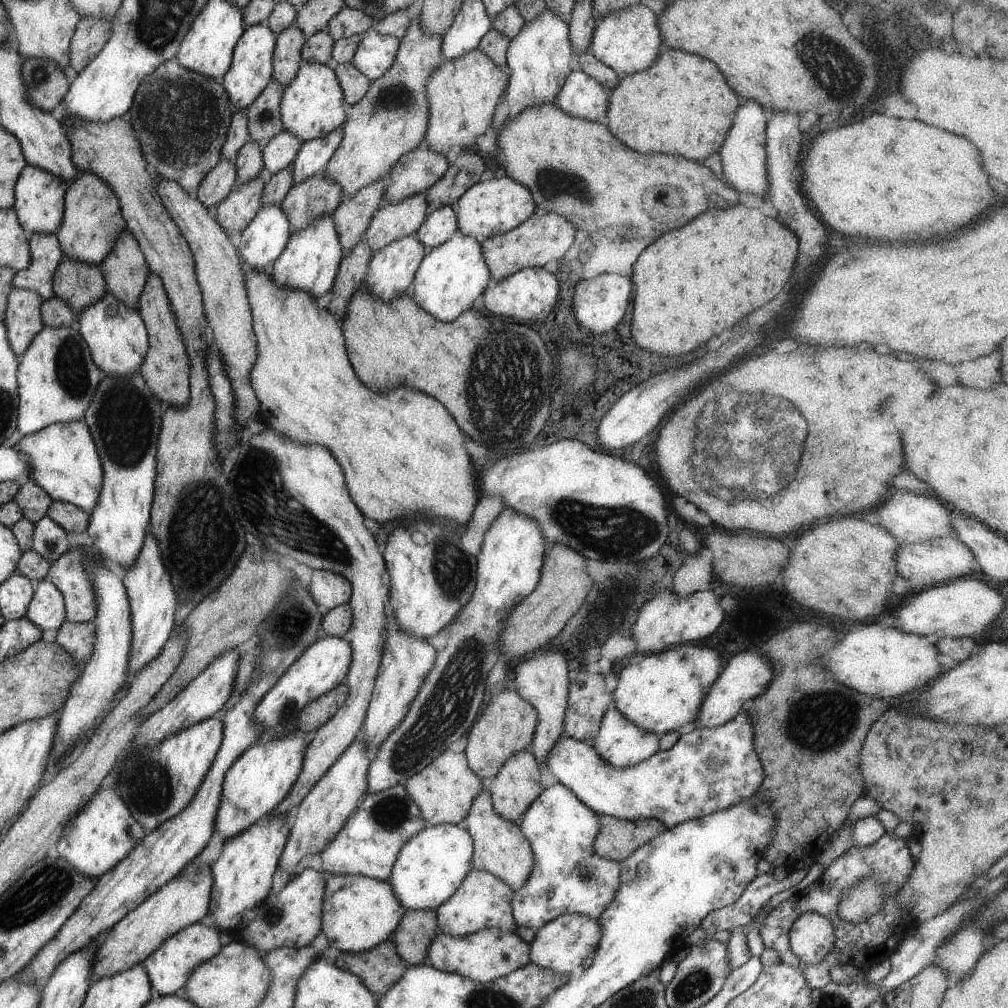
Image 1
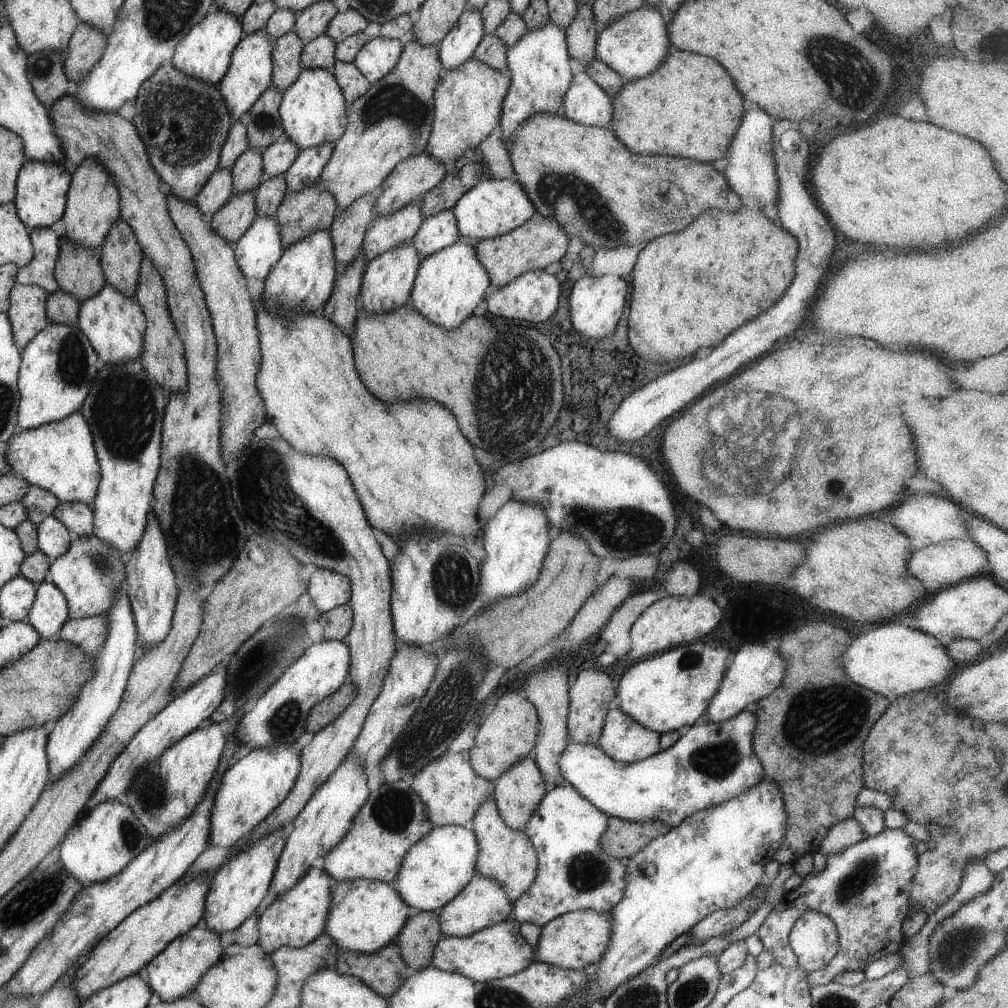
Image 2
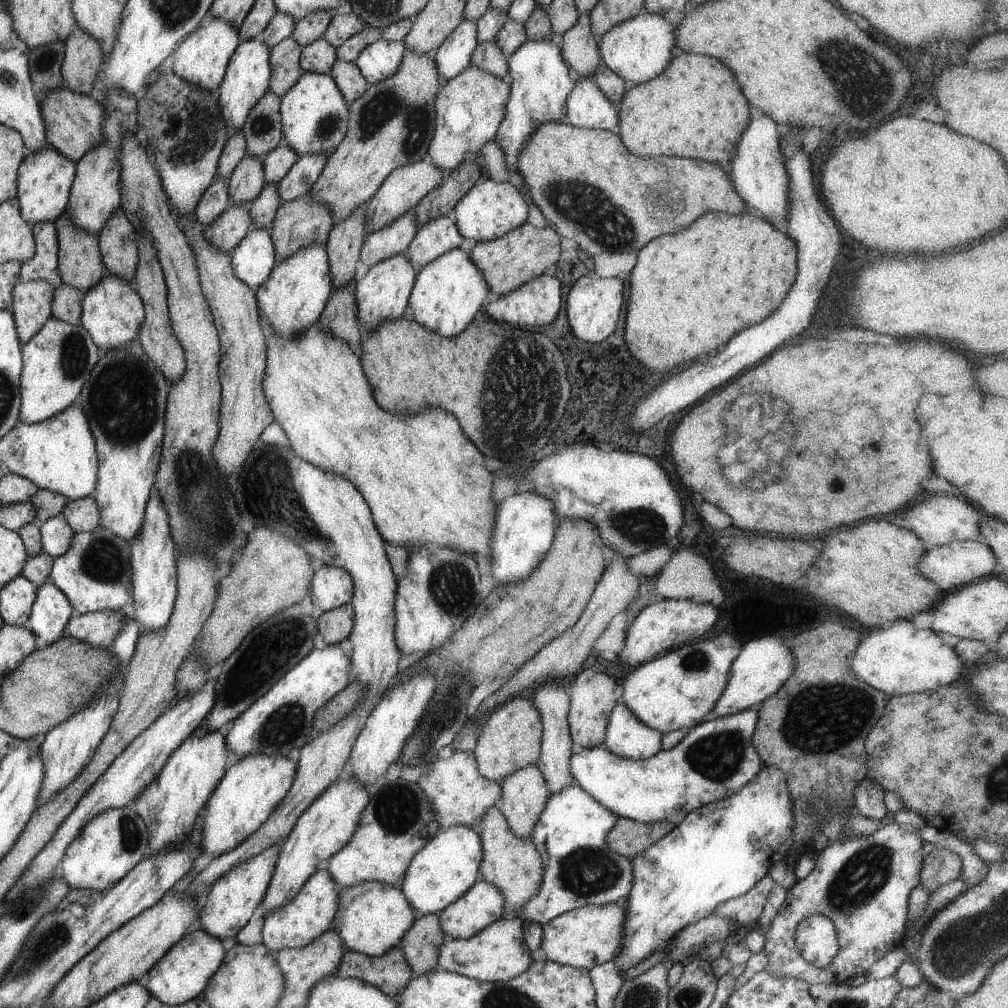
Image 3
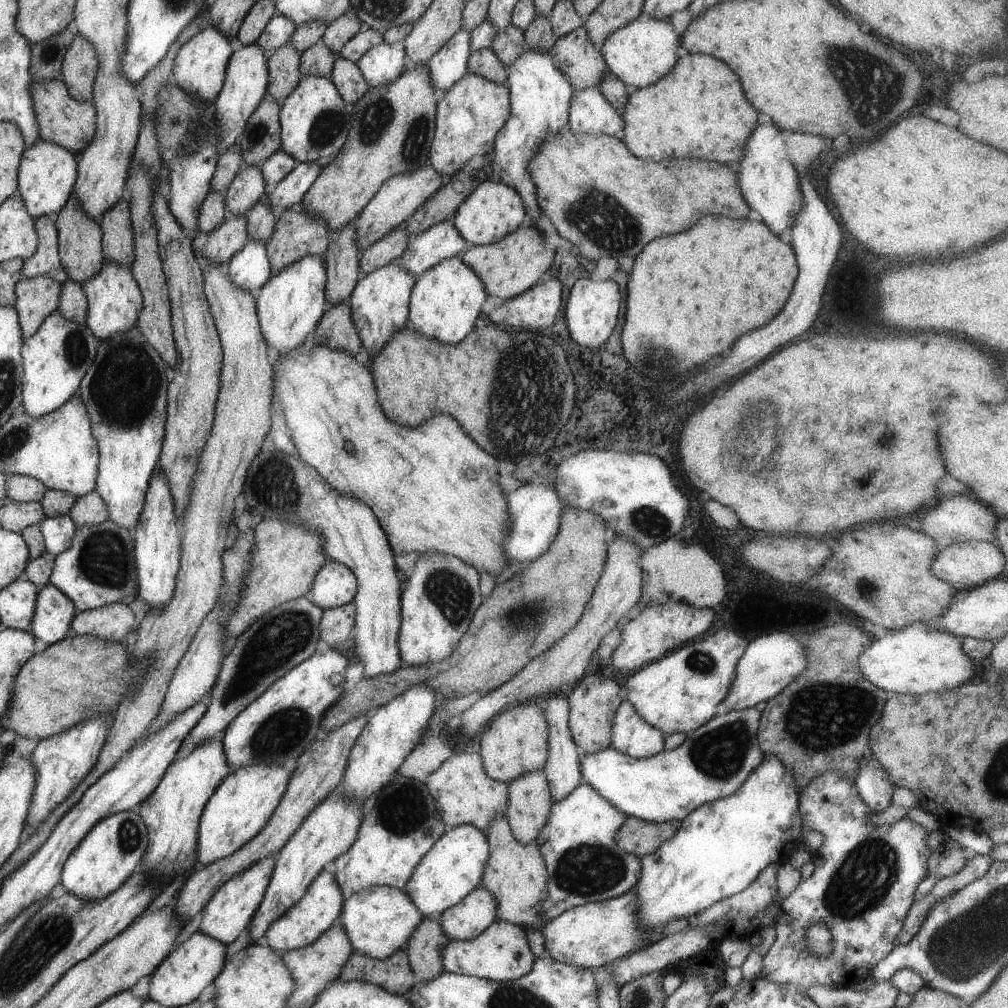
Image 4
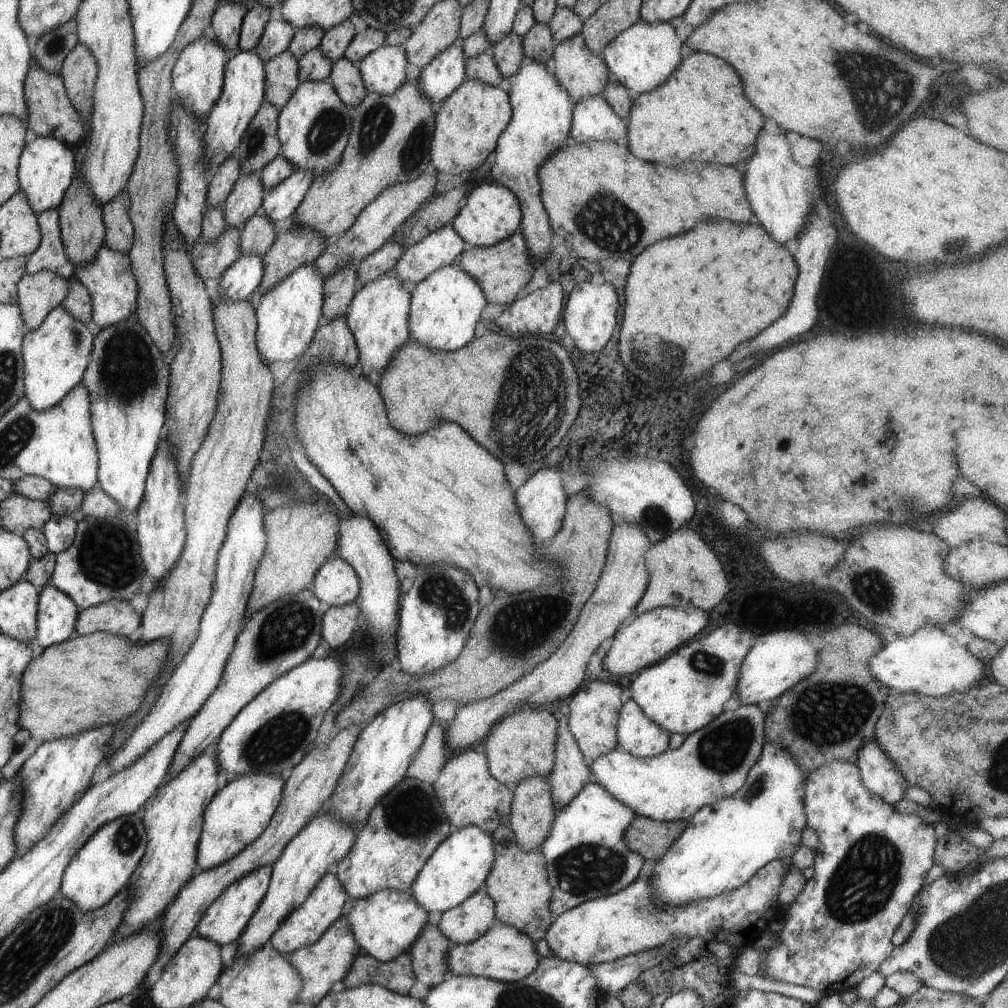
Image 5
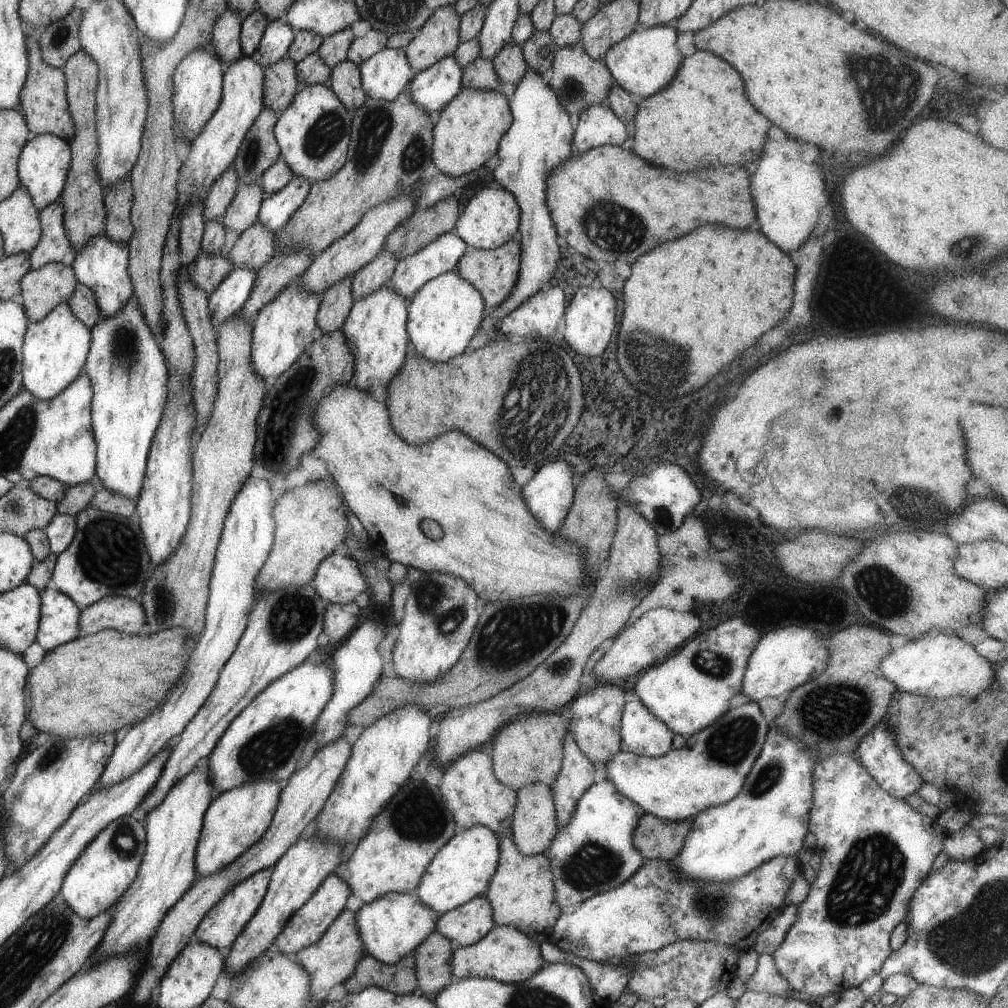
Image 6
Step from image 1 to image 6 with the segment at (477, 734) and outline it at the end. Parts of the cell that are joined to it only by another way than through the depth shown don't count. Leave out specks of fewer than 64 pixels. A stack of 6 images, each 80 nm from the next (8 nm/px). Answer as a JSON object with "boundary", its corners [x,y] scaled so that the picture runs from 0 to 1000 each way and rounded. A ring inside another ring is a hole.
{"boundary":[[[522,706],[499,721],[489,733],[489,763],[493,773],[515,785],[525,778],[540,777],[548,782],[559,759],[559,738],[564,714],[552,707]]]}

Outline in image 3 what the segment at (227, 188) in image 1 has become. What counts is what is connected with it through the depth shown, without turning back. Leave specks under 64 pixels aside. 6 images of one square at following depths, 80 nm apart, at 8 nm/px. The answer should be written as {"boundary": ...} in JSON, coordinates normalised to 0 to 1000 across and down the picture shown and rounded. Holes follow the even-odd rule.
{"boundary":[[[214,176],[214,180],[205,187],[198,197],[197,204],[192,209],[192,218],[200,224],[208,224],[209,220],[228,204],[225,181]]]}

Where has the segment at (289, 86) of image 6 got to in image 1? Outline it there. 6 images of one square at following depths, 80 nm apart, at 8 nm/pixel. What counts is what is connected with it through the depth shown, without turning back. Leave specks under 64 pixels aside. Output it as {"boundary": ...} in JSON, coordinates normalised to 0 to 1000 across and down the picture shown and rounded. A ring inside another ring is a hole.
{"boundary":[[[293,24],[278,33],[273,48],[273,79],[281,87],[292,79],[296,71],[303,40],[301,30],[298,30]]]}

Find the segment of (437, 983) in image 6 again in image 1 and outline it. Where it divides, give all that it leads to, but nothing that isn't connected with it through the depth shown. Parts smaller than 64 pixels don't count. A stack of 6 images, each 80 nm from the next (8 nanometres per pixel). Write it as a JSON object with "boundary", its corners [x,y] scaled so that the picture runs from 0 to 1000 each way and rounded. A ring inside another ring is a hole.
{"boundary":[[[404,902],[388,929],[394,945],[408,958],[419,957],[424,951],[426,937],[435,928],[433,904]]]}

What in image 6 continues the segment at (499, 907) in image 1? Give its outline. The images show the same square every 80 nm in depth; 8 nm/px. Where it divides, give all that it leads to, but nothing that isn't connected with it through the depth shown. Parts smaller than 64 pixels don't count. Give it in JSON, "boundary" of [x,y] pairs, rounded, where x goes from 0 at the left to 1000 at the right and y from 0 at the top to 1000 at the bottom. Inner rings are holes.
{"boundary":[[[476,888],[437,908],[432,924],[461,939],[480,931],[490,918],[489,901],[481,888]]]}

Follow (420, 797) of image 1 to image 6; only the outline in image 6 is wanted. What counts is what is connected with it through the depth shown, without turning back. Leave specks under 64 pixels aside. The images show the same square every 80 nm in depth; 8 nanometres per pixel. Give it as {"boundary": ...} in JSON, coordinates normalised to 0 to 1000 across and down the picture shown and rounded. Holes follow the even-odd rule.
{"boundary":[[[468,743],[446,757],[440,765],[437,784],[455,823],[476,818],[487,821],[492,827],[505,825],[513,799],[513,785],[493,773],[489,754],[484,748]]]}

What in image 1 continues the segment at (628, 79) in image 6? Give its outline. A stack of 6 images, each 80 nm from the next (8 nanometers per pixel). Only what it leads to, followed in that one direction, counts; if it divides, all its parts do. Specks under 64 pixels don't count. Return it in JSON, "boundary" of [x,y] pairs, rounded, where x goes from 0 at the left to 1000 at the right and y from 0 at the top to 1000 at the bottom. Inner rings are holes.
{"boundary":[[[636,4],[606,12],[600,17],[592,17],[583,52],[615,75],[640,70],[648,64],[649,60],[656,53],[657,38],[653,17],[644,6]]]}

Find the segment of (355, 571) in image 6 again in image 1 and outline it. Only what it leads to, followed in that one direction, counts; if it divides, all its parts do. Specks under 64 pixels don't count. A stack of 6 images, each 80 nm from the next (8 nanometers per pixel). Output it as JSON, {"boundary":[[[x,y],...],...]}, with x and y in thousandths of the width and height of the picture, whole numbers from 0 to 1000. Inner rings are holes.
{"boundary":[[[311,564],[310,575],[304,583],[320,606],[326,606],[344,598],[348,592],[346,575],[329,566]]]}

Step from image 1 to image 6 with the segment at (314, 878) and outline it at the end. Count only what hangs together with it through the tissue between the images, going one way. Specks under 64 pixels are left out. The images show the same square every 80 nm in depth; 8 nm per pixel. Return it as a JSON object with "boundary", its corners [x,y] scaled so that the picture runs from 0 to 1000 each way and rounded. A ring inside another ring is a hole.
{"boundary":[[[326,867],[321,875],[312,885],[310,891],[302,896],[281,919],[281,925],[275,930],[272,938],[279,945],[289,949],[294,948],[297,942],[308,938],[317,933],[317,930],[325,923],[325,920],[333,913],[333,910],[342,902],[343,893],[347,889],[348,883],[345,877],[341,875],[334,867]]]}

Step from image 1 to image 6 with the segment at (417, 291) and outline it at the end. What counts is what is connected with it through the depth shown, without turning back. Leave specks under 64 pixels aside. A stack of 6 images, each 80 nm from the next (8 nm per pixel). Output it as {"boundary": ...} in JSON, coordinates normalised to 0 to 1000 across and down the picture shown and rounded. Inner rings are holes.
{"boundary":[[[452,269],[426,278],[405,302],[404,353],[417,352],[430,360],[443,360],[458,351],[475,327],[481,306],[476,290]]]}

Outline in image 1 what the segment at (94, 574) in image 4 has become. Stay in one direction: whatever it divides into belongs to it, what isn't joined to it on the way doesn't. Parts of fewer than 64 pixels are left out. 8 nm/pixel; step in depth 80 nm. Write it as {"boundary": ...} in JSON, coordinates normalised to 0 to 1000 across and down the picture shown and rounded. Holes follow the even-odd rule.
{"boundary":[[[79,541],[69,543],[58,556],[49,559],[46,574],[54,577],[59,582],[60,587],[63,588],[63,595],[65,597],[66,616],[72,618],[89,617],[93,616],[97,609],[98,597],[95,595],[94,580],[86,567],[85,560],[87,556],[91,557],[92,555],[95,557],[103,556],[98,544],[95,541]]]}

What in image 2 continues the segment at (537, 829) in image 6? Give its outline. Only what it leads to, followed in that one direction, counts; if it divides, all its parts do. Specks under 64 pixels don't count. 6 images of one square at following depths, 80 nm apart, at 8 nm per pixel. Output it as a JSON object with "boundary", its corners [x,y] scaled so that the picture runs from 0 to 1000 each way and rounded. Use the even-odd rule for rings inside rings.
{"boundary":[[[528,750],[519,752],[515,757],[507,760],[496,772],[489,775],[491,783],[489,792],[498,813],[511,824],[519,824],[521,817],[526,813],[536,795],[548,782],[536,768],[536,763]]]}

